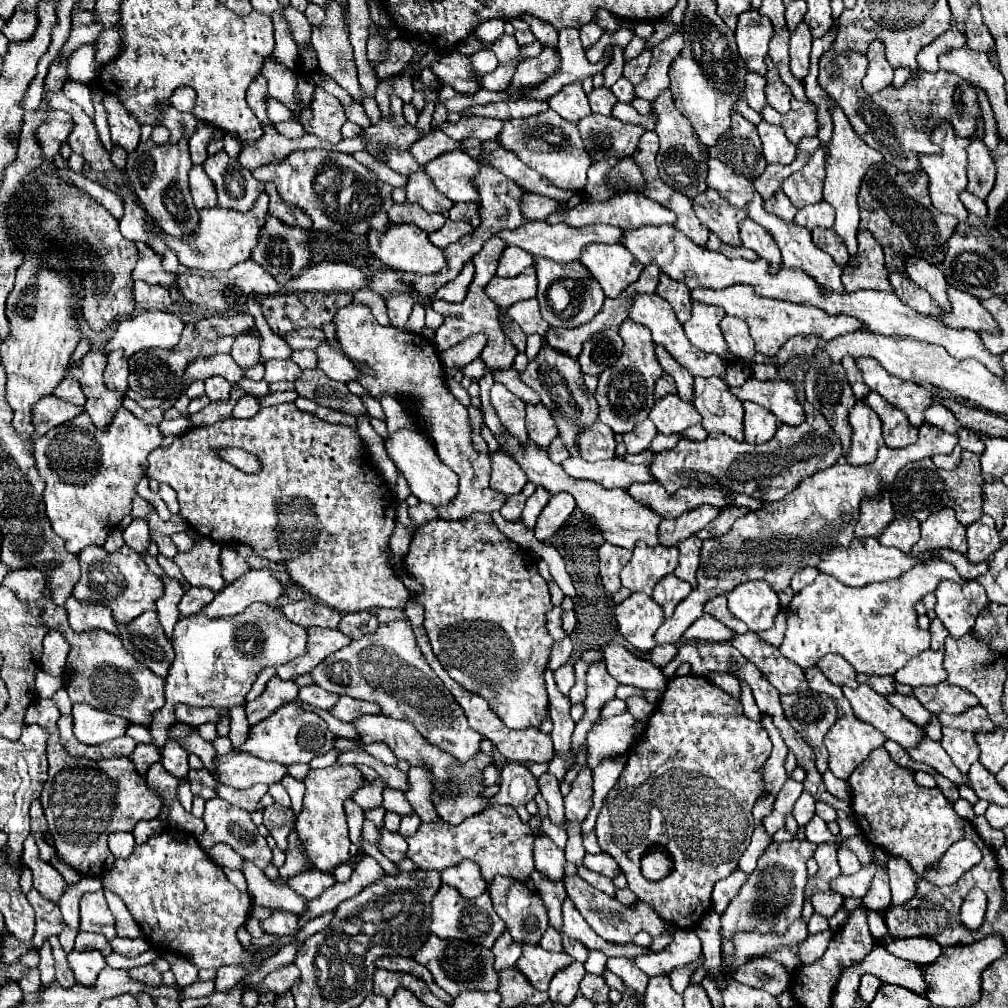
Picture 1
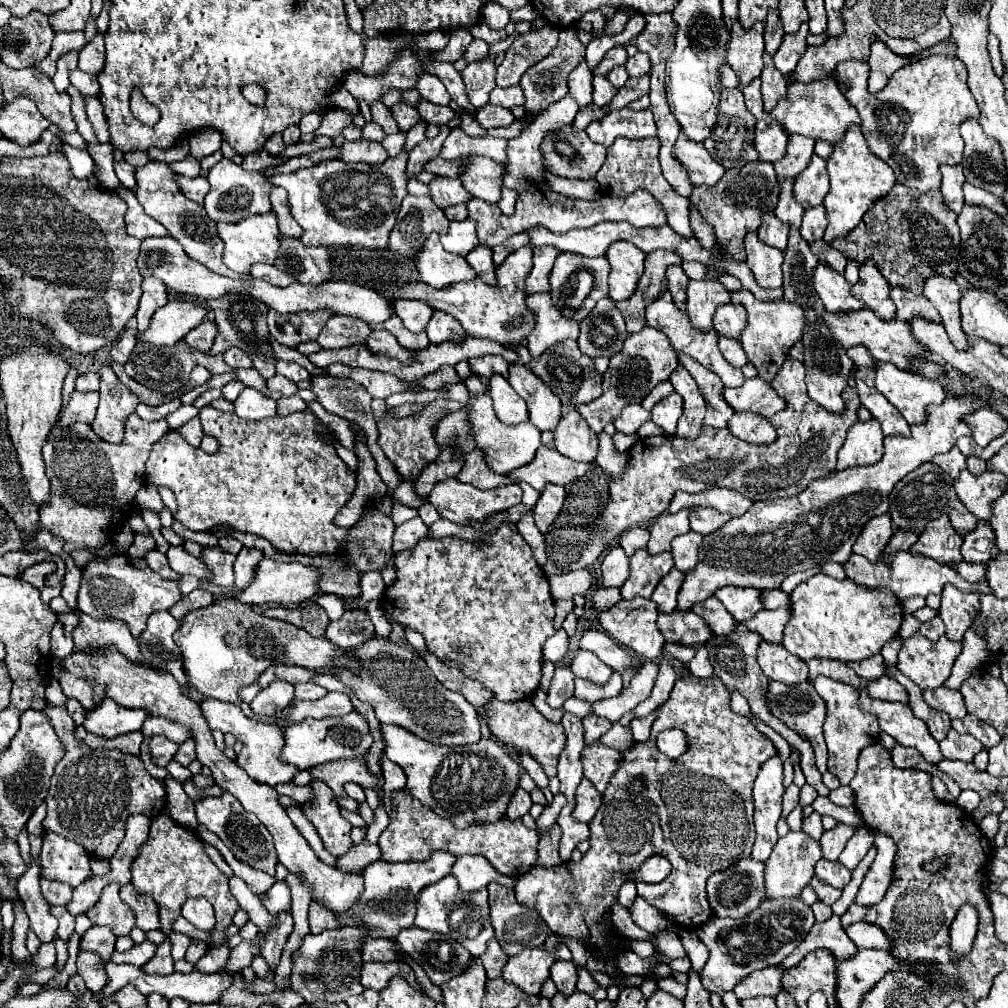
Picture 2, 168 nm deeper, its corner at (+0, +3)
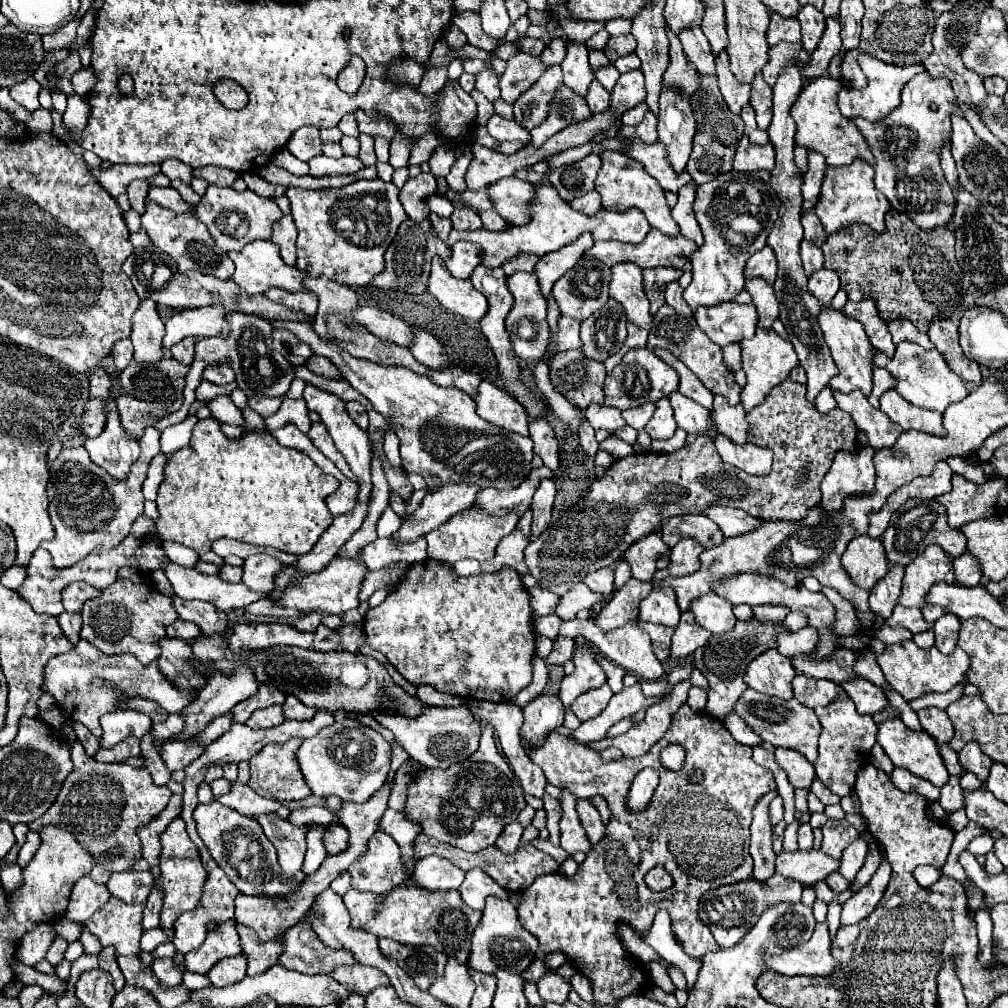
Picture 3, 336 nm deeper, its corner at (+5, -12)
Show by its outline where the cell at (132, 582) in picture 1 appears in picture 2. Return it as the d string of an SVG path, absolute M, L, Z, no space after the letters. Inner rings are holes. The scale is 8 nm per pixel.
M116 554L110 558L94 558L84 566L82 586L78 592L78 610L92 618L118 618L126 622L132 636L138 638L146 628L146 620L152 612L170 610L182 598L178 584L164 580L148 568L144 558L132 558Z

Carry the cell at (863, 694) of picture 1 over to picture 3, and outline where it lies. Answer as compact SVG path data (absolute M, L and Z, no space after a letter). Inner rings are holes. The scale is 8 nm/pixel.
M889 719L885 723L879 723L879 733L877 733L877 743L885 749L885 753L891 757L895 767L903 767L911 771L915 777L921 777L925 781L931 781L935 787L941 787L949 781L947 767L941 759L941 753L937 751L937 743L925 735L925 731L911 731L901 723L901 719Z

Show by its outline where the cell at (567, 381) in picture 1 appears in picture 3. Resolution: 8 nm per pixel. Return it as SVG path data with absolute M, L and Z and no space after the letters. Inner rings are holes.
M581 349L561 351L551 359L551 383L583 409L587 409L593 401L605 401L605 377L605 365L595 359L585 359Z

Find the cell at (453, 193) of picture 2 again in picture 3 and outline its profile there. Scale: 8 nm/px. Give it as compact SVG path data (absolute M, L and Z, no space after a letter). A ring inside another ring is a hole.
M467 207L465 209L455 209L455 213L451 215L451 223L459 231L475 231L475 229L483 227L479 215L473 209L467 209Z

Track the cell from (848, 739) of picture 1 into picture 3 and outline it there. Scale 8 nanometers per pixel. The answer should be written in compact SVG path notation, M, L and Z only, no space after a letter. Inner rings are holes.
M841 699L829 703L827 707L815 707L815 713L823 727L819 737L819 757L815 763L815 773L833 793L845 797L853 791L857 771L869 761L869 749L875 745L877 725L871 715L859 715L851 699Z

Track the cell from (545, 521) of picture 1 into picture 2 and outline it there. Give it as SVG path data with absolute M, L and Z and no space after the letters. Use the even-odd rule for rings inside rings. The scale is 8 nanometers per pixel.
M546 484L540 500L534 506L534 522L542 534L548 532L548 526L556 520L566 498L566 490L556 484Z

